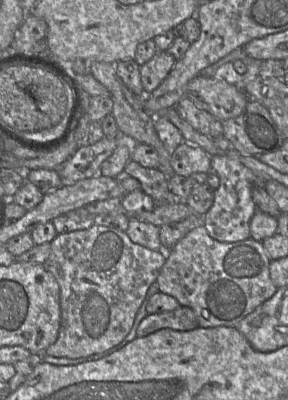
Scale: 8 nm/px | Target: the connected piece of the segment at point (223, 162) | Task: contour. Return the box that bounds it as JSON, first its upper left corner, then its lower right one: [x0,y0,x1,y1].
[203,155,265,242]

